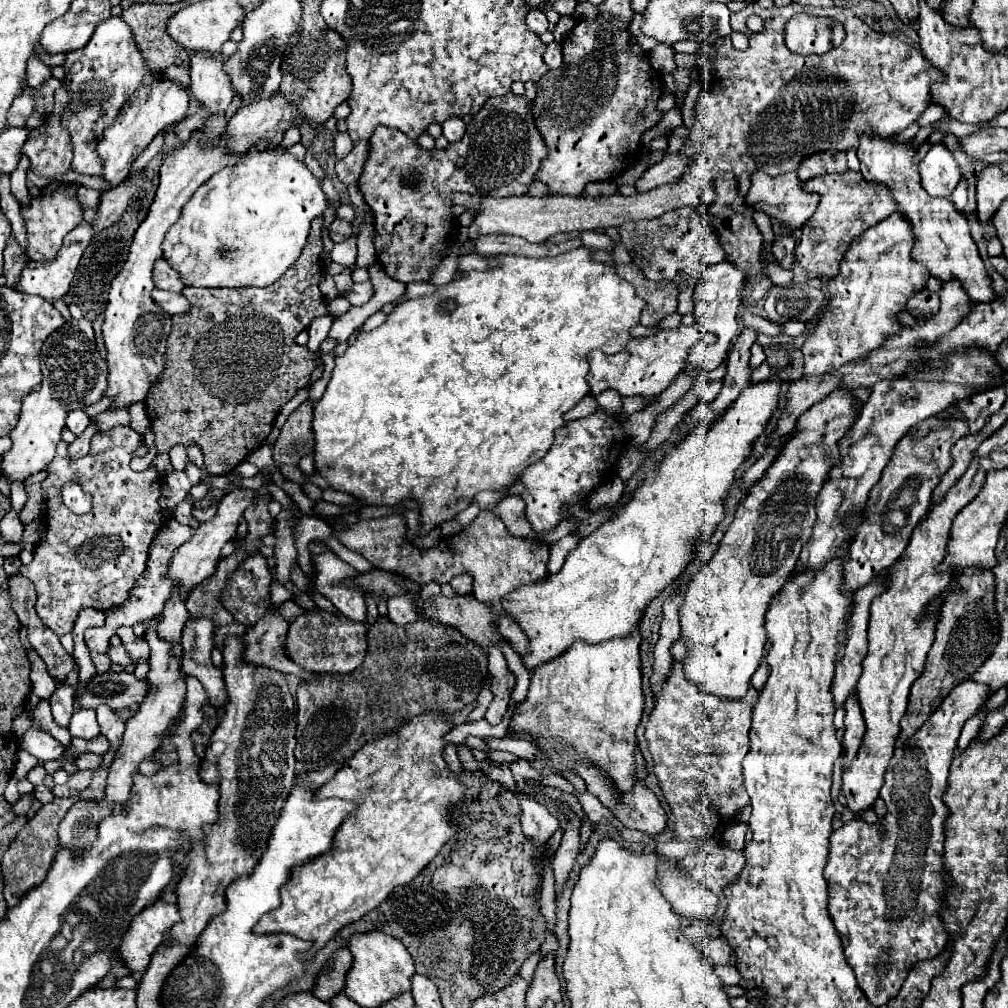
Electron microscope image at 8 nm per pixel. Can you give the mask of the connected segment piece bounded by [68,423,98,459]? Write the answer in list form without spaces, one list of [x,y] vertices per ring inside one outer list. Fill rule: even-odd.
[[[94,423],[88,425],[88,429],[86,429],[80,437],[76,437],[76,441],[72,441],[72,443],[68,445],[68,457],[70,457],[70,459],[80,459],[80,457],[84,457],[84,455],[88,453],[88,449],[90,449],[90,439],[92,439],[92,435],[94,435],[96,431],[98,431],[98,429],[96,429]]]

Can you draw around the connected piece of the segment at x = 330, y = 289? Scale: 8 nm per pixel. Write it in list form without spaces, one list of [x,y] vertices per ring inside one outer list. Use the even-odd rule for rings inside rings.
[[[324,275],[324,279],[320,281],[320,291],[322,291],[322,295],[324,295],[326,301],[340,297],[340,293],[338,293],[338,289],[334,285],[334,279],[330,275]]]

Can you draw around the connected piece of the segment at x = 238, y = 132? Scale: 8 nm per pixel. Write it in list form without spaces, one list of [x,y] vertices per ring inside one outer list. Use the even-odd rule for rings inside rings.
[[[278,93],[278,95],[274,95],[274,97],[266,99],[266,101],[256,101],[252,105],[248,105],[248,107],[240,107],[232,115],[232,119],[228,121],[228,127],[226,127],[226,133],[224,133],[228,153],[230,155],[246,155],[250,151],[254,151],[256,145],[258,145],[258,141],[262,141],[262,139],[270,143],[268,149],[276,149],[280,145],[286,129],[292,123],[294,125],[302,125],[302,121],[300,121],[298,115],[300,115],[298,109],[290,107],[290,103],[286,103],[286,99],[284,99],[282,93]]]

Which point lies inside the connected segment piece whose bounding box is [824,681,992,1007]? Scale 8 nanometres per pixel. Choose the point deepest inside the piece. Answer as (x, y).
(877, 886)

